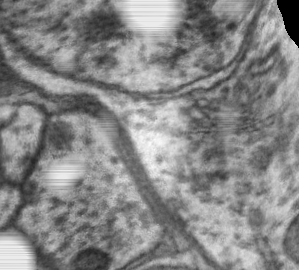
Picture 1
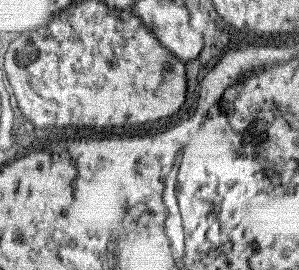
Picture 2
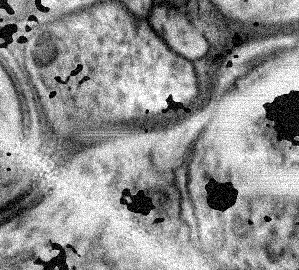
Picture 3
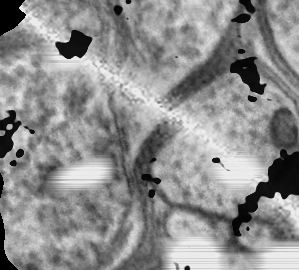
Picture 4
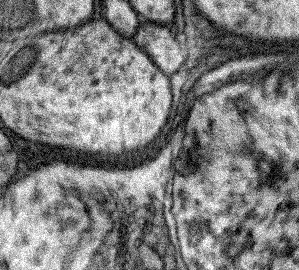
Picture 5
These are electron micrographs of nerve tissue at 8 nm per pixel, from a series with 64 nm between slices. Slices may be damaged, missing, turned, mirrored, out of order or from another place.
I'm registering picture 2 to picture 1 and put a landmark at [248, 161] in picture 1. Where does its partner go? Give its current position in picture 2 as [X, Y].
[73, 247]

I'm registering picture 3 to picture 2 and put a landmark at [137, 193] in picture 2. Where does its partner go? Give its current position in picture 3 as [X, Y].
[155, 184]

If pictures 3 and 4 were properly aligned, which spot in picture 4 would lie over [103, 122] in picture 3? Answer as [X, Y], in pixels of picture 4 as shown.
[194, 95]

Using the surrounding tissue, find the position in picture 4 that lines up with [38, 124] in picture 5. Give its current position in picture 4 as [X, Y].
[232, 91]

